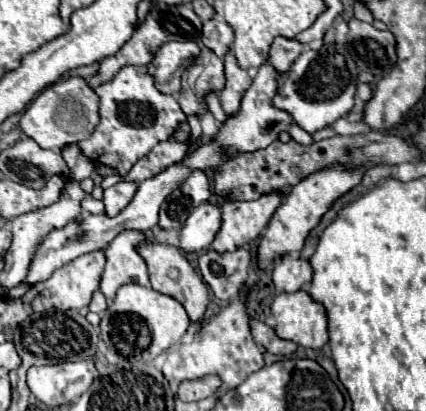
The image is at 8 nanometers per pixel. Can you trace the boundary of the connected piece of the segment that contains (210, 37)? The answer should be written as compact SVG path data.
M212 17L210 21L204 21L202 43L204 43L208 49L212 49L220 59L222 59L224 53L228 51L232 39L234 39L232 27L230 27L222 17Z

